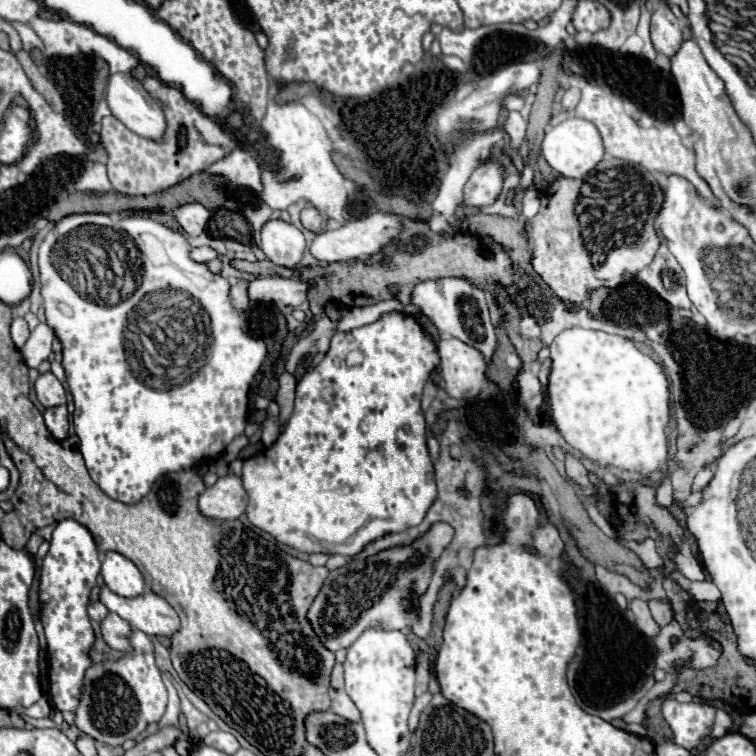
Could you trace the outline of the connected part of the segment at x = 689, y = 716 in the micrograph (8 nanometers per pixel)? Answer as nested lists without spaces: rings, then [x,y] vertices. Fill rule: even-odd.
[[[677,700],[663,702],[663,718],[671,726],[675,742],[685,746],[687,750],[693,750],[709,736],[713,716],[715,706],[705,702],[689,702],[689,704],[681,704]]]

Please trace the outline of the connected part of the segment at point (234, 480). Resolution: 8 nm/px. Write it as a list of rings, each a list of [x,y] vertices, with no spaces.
[[[235,474],[219,478],[211,488],[199,496],[199,510],[207,518],[235,520],[247,508],[247,492],[243,482]]]

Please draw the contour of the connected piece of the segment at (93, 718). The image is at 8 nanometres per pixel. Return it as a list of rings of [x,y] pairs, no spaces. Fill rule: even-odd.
[[[135,630],[131,636],[133,650],[115,662],[93,664],[85,674],[85,694],[75,712],[77,728],[91,738],[121,746],[125,740],[141,734],[151,722],[159,722],[167,708],[167,690],[161,672],[155,666],[153,644],[145,632]]]

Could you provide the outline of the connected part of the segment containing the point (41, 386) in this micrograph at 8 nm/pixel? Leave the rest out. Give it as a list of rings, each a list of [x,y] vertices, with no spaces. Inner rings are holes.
[[[53,372],[39,374],[39,378],[37,378],[37,382],[35,382],[35,392],[37,392],[39,402],[41,402],[45,408],[65,404],[65,388],[63,388],[63,384],[53,376]]]

